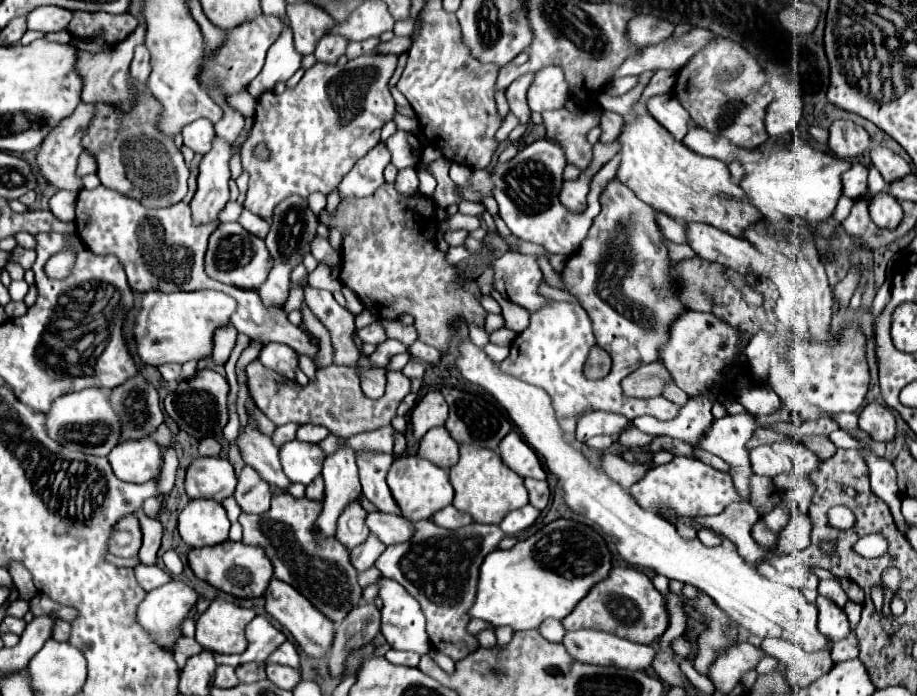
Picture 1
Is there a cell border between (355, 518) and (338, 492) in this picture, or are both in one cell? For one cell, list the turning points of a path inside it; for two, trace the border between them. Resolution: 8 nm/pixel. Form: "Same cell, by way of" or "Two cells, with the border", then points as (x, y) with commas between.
Two cells, with the border (336, 536), (337, 519), (339, 518), (339, 515), (341, 515), (342, 510), (351, 501), (353, 501), (353, 499), (356, 499), (357, 495), (362, 494)

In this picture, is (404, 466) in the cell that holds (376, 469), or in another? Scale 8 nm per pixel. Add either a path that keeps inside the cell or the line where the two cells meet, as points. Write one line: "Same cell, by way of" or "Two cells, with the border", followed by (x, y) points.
Two cells, with the border (395, 457), (389, 469), (386, 482), (391, 490), (391, 495), (393, 495), (397, 502), (400, 515)

